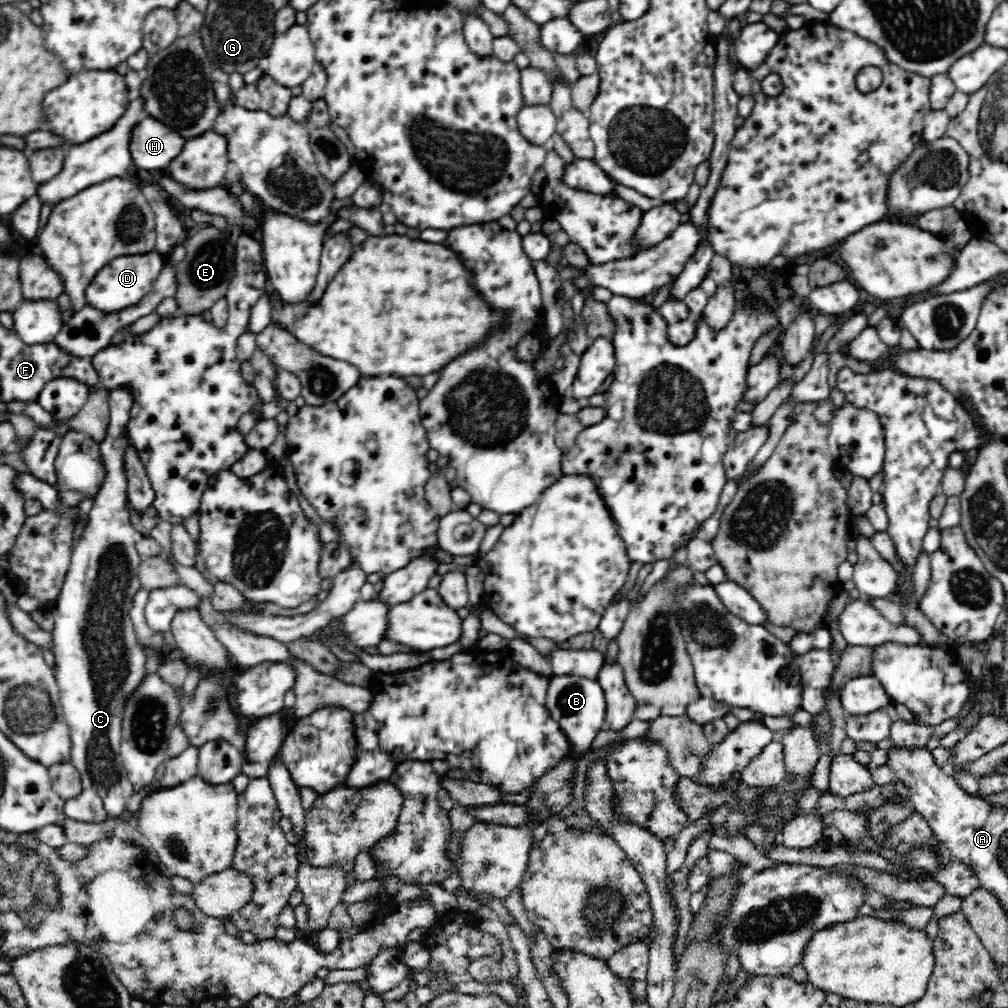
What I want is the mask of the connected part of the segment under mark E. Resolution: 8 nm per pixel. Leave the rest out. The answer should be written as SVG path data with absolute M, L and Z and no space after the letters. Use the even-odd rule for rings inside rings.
M206 227L200 229L189 240L185 240L186 256L175 268L174 281L176 290L174 298L180 313L184 315L201 315L209 310L215 302L224 299L228 285L234 274L235 233L231 229Z

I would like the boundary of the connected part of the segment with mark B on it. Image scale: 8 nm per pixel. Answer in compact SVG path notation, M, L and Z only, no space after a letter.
M553 675L548 686L546 707L572 746L591 751L592 742L605 726L606 702L600 684L582 676Z

